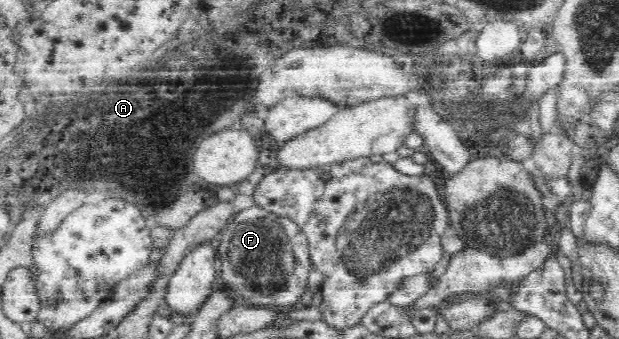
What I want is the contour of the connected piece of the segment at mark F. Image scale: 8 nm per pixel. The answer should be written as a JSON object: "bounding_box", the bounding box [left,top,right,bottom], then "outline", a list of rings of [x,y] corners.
{"bounding_box":[217,205,312,306],"outline":[[[257,205],[245,209],[225,226],[217,251],[219,266],[223,266],[219,276],[231,286],[233,294],[247,296],[249,306],[290,306],[308,289],[309,268],[312,266],[308,239],[290,218],[276,217]]]}

